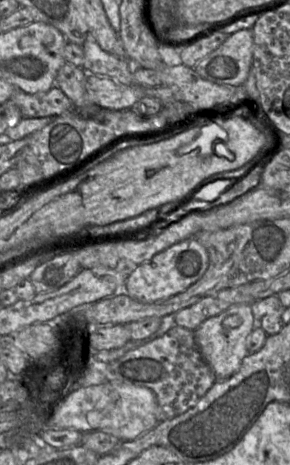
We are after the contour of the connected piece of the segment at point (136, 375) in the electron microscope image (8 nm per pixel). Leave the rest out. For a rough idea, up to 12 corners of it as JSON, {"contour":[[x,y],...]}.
{"contour":[[194,331],[103,363],[105,383],[151,389],[158,422],[194,407],[216,381]]}

